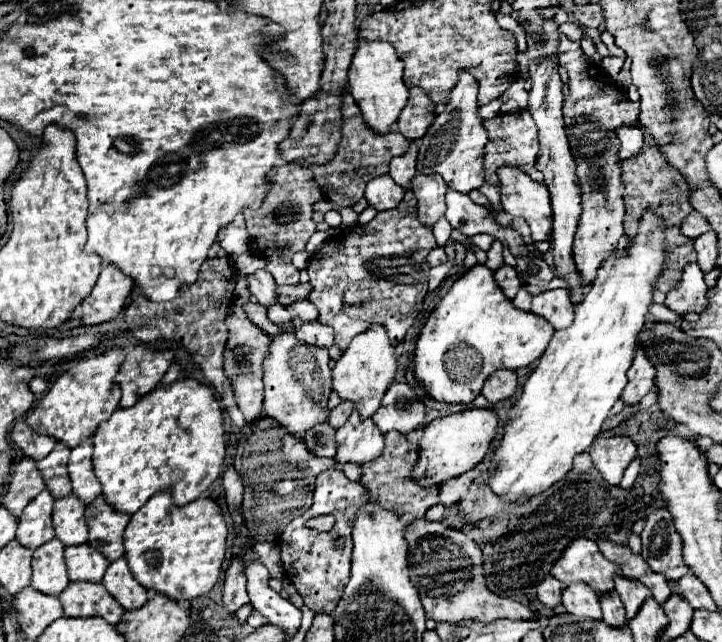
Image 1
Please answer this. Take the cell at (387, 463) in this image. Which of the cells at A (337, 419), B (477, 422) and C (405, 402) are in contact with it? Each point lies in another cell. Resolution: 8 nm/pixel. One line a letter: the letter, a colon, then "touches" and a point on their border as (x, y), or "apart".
A: apart
B: touches (413, 479)
C: touches (396, 431)

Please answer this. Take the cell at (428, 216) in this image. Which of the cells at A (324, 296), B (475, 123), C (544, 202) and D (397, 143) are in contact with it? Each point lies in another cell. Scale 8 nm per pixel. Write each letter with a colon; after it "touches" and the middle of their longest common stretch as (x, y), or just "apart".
A: touches (416, 211)
B: touches (435, 174)
C: apart
D: apart

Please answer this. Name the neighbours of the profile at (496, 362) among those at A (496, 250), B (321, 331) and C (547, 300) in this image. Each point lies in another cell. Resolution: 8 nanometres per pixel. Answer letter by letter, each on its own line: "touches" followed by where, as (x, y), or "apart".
A: touches (489, 268)
B: apart
C: touches (544, 319)

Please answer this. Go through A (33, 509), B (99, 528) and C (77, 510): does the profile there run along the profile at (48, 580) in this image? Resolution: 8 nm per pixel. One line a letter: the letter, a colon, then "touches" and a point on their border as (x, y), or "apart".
A: touches (45, 543)
B: apart
C: touches (59, 541)

